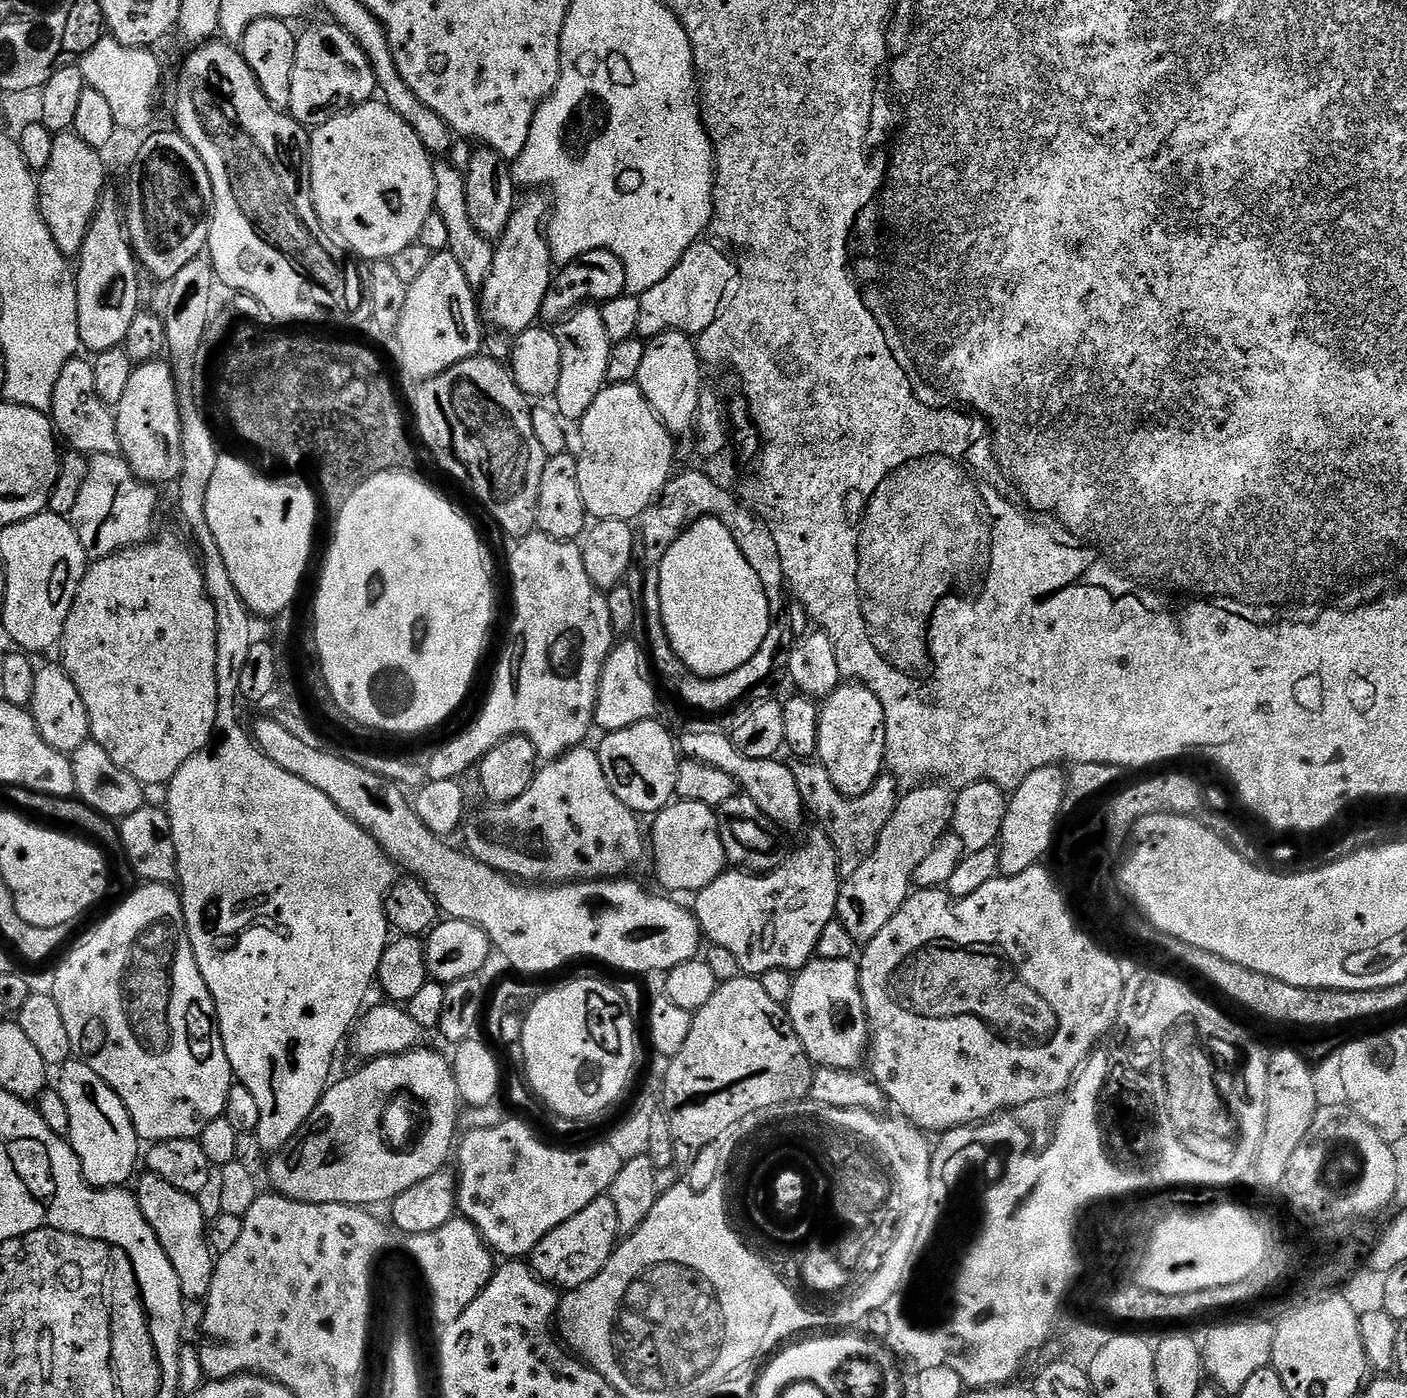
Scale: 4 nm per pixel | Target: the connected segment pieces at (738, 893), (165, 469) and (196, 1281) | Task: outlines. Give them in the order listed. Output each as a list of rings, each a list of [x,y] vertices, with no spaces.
[[[823,827],[814,828],[808,836],[808,841],[789,860],[781,859],[771,870],[763,874],[725,870],[716,880],[695,893],[694,915],[700,923],[701,933],[707,939],[709,936],[715,947],[730,950],[743,975],[759,978],[770,970],[795,973],[805,968],[808,961],[816,956],[818,938],[822,938],[822,930],[826,930],[828,923],[836,919],[836,903],[842,883],[842,877],[837,872],[838,857]]]
[[[153,362],[133,367],[122,402],[115,405],[114,415],[120,439],[119,455],[130,466],[137,480],[149,486],[175,481],[182,470],[182,422],[180,397],[175,375],[167,363]]]
[[[145,1171],[143,1175],[135,1181],[137,1184],[136,1188],[134,1187],[134,1195],[150,1230],[154,1230],[162,1250],[166,1250],[166,1258],[170,1258],[170,1266],[174,1266],[174,1274],[178,1274],[178,1286],[185,1301],[207,1301],[210,1286],[214,1282],[216,1256],[208,1244],[204,1208],[199,1204],[201,1201],[178,1190],[178,1186],[166,1182],[166,1178],[158,1174]]]

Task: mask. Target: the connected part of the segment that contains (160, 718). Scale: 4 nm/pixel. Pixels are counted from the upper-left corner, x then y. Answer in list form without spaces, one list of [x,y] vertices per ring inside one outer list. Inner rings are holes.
[[[164,536],[161,540],[156,538],[151,542],[137,544],[135,548],[126,548],[123,552],[116,552],[106,557],[105,560],[95,561],[85,572],[78,586],[78,594],[66,618],[64,636],[58,645],[62,667],[74,682],[74,686],[78,686],[78,694],[82,694],[82,702],[86,702],[86,714],[90,718],[92,731],[91,739],[98,746],[102,746],[102,750],[106,750],[110,758],[114,758],[114,766],[122,766],[126,774],[130,774],[139,784],[145,786],[167,785],[168,781],[174,778],[174,774],[178,774],[180,767],[190,762],[190,758],[194,758],[194,754],[208,747],[216,730],[216,715],[220,709],[216,677],[216,611],[208,596],[208,587],[204,584],[201,565],[193,549],[189,548],[179,544],[172,536]]]

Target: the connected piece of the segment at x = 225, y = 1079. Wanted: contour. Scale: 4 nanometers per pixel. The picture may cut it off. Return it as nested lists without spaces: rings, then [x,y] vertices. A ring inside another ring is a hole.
[[[145,883],[140,887],[144,888],[130,893],[97,928],[90,929],[76,945],[73,943],[63,953],[64,961],[56,968],[50,994],[54,1002],[58,1002],[58,1010],[66,1022],[73,1057],[86,1062],[86,1066],[90,1066],[90,1070],[94,1070],[94,1074],[98,1074],[98,1078],[102,1078],[102,1082],[106,1082],[106,1086],[110,1086],[114,1094],[122,1098],[122,1106],[126,1106],[141,1141],[160,1144],[164,1140],[195,1140],[202,1134],[202,1130],[206,1130],[206,1126],[210,1126],[212,1120],[221,1119],[225,1115],[227,1096],[234,1083],[232,1067],[216,1027],[214,998],[202,978],[202,970],[198,970],[196,955],[190,946],[190,934],[184,921],[184,904],[180,901],[179,891],[166,884]]]

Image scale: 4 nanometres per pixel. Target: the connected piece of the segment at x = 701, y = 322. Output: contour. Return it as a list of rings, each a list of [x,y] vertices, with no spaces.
[[[704,243],[691,244],[678,266],[674,266],[674,270],[670,270],[670,274],[666,274],[658,286],[650,286],[650,290],[638,297],[640,309],[636,330],[641,337],[661,336],[663,332],[682,332],[685,336],[696,338],[708,329],[710,322],[714,322],[716,315],[722,311],[723,304],[720,303],[733,287],[738,268],[733,257],[723,247]]]

